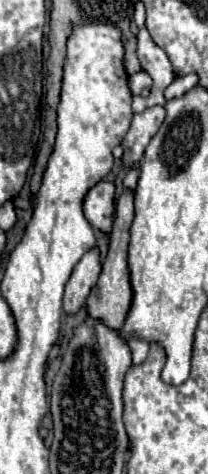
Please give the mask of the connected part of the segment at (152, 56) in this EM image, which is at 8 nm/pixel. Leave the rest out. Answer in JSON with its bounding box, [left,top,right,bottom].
[136,28,176,106]

